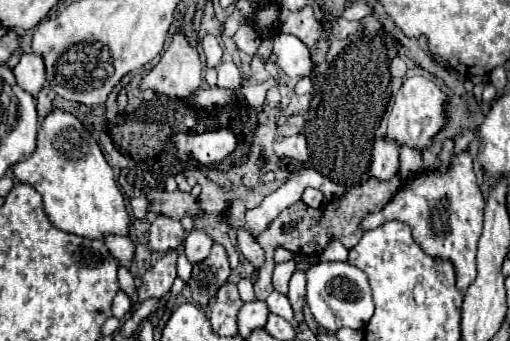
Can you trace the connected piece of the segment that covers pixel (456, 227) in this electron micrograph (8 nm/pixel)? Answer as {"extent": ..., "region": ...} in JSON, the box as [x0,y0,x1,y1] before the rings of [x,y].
{"extent":[361,141,485,291],"region":[[[447,141],[443,145],[443,153],[439,159],[443,161],[441,169],[451,165],[449,173],[421,173],[413,179],[409,179],[399,191],[389,205],[377,213],[369,213],[363,221],[361,227],[363,231],[377,229],[379,225],[387,221],[403,221],[411,227],[413,239],[429,253],[431,257],[439,257],[445,261],[451,261],[457,271],[457,287],[465,291],[473,281],[475,281],[475,253],[477,253],[477,241],[481,237],[483,229],[483,207],[485,199],[479,191],[475,173],[473,173],[473,159],[467,151],[461,155],[453,157],[453,141]]]}

